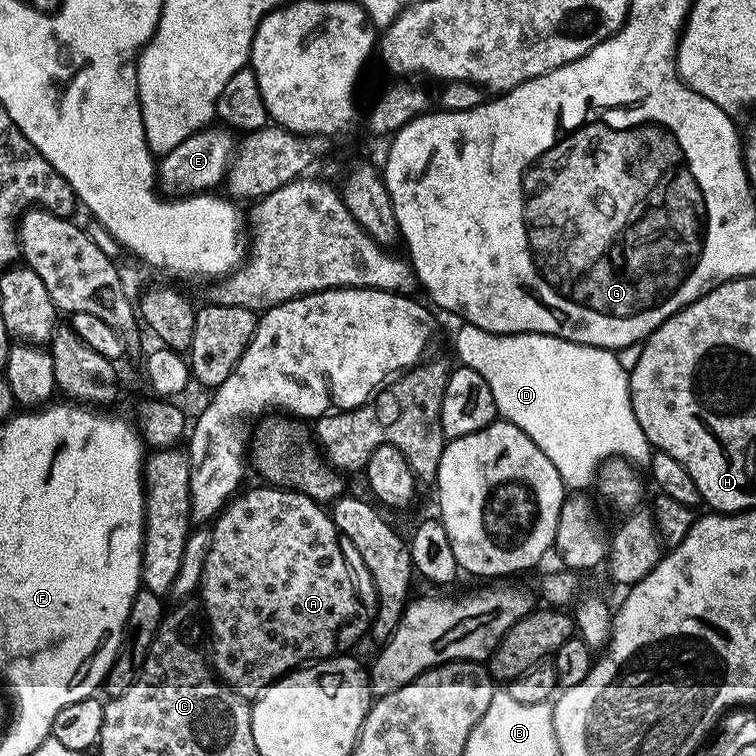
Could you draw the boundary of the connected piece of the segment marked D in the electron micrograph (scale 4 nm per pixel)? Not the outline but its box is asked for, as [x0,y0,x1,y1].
[456,322,654,490]

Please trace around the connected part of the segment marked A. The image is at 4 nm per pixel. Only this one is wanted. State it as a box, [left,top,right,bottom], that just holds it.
[198,486,366,698]

